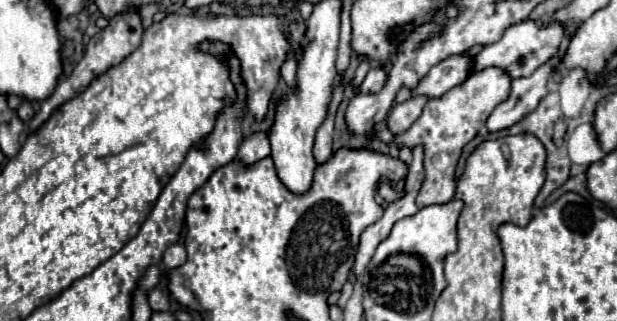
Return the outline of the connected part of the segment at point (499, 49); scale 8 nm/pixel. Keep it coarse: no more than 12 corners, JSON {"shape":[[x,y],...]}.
{"shape":[[516,23],[474,55],[470,73],[486,67],[512,81],[556,55],[564,27]]}

